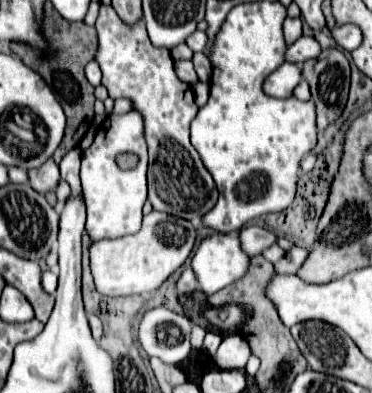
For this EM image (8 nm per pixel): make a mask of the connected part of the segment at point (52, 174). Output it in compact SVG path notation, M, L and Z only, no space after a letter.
M48 160L46 164L42 164L38 170L30 170L30 186L42 194L46 192L54 192L58 182L60 182L60 170L54 164L54 160Z

